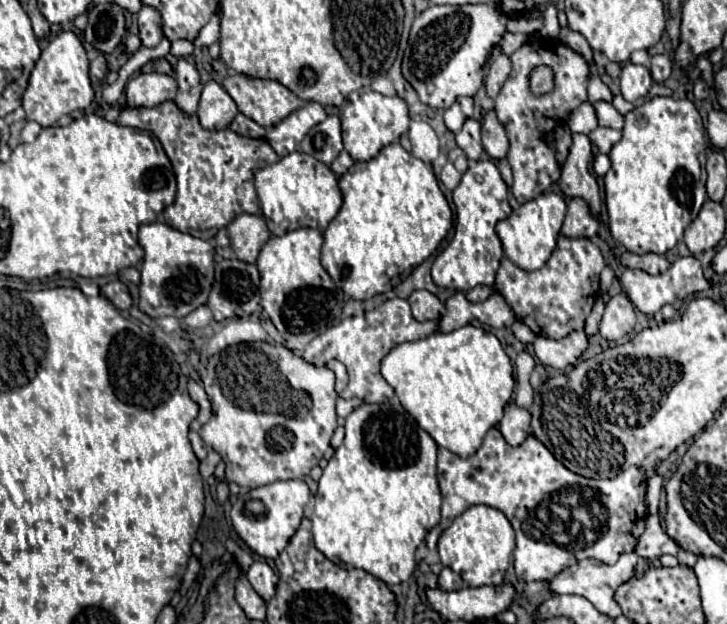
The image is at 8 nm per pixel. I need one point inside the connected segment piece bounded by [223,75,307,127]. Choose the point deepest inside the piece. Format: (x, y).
(267, 102)

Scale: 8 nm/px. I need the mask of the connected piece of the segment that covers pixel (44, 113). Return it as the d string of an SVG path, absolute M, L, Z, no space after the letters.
M73 31L59 33L37 59L29 85L23 95L23 109L27 119L37 121L41 127L55 125L63 115L73 113L75 109L85 109L93 101L93 87L89 79L89 59L77 35Z

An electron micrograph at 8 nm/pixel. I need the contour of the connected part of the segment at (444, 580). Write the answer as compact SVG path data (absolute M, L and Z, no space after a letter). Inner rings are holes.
M445 567L438 575L438 585L440 585L441 589L449 592L459 589L461 580L462 578L455 571L451 571L449 567Z

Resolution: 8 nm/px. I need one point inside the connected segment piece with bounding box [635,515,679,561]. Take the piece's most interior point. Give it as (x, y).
(653, 542)

